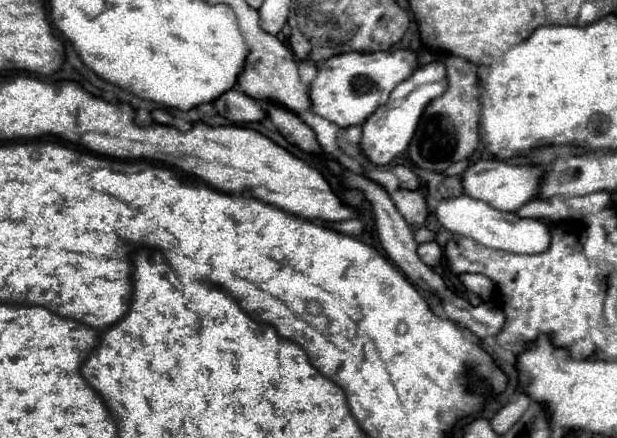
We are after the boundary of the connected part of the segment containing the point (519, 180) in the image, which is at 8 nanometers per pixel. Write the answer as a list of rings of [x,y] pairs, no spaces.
[[[478,160],[468,166],[462,174],[462,188],[464,194],[490,204],[496,210],[514,212],[528,200],[536,198],[538,194],[538,178],[542,176],[544,168],[540,166],[512,166],[502,160]]]

